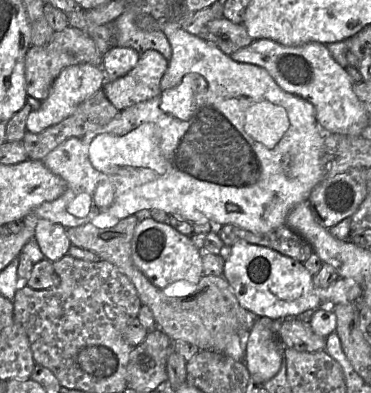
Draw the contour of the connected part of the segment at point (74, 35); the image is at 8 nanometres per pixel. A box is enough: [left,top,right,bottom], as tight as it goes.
[25,26,103,101]

